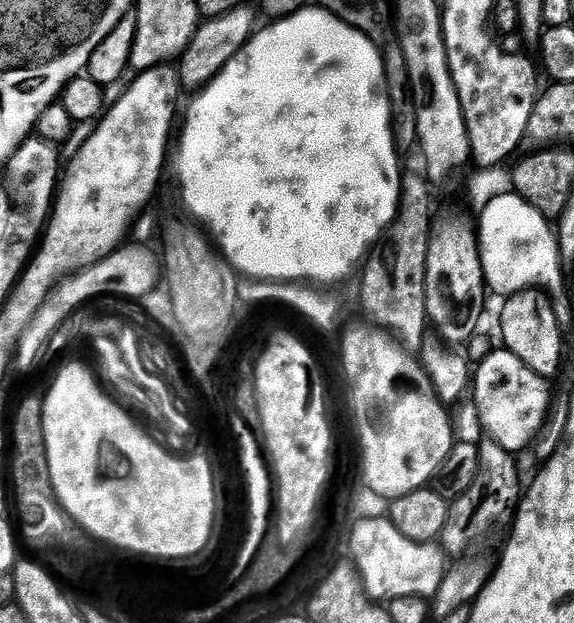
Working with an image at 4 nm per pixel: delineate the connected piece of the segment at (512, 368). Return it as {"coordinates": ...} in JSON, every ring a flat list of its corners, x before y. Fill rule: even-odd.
{"coordinates":[[499,348,488,355,472,376,472,397,476,412,483,428,489,433,489,439,502,447,509,454,518,454,518,451,526,449,535,441,542,427,547,423,550,407,549,382,543,375,528,368,526,364,513,352,505,348]]}

